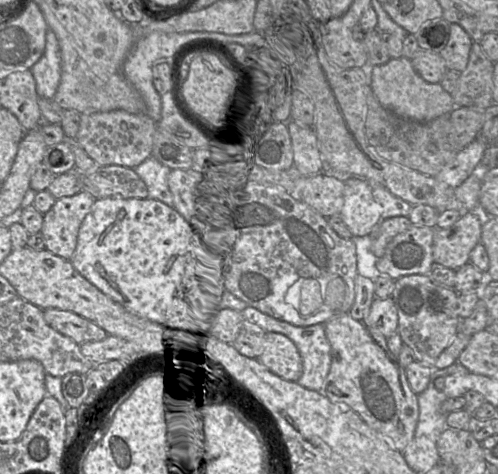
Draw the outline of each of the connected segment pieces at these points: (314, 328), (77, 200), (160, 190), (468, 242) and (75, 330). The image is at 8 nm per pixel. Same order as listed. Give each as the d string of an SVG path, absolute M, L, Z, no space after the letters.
M246 306L241 312L245 319L259 325L265 331L282 333L289 337L296 345L302 359L302 375L297 382L310 390L319 391L322 388L331 366L331 346L326 337L325 324L296 326L276 319L252 306Z
M85 191L56 199L52 208L43 214L40 233L44 237L45 249L70 260L76 248L81 223L95 200Z
M149 157L133 168L133 170L145 183L148 198L158 200L169 207L173 207L173 195L168 185L168 176L172 169Z
M468 211L451 226L435 227L432 256L434 263L457 270L469 263L472 249L480 242L482 224L477 215Z
M48 308L43 310L46 323L78 345L100 341L108 335L105 330L93 322L70 311Z

